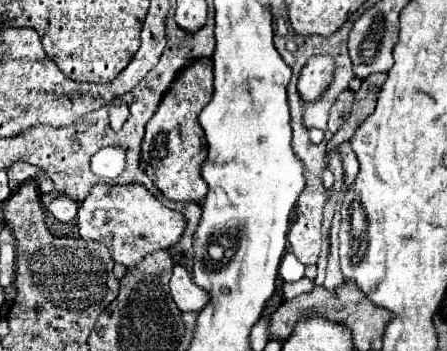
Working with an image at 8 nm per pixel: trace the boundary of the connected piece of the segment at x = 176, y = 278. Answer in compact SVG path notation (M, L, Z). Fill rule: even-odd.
M175 265L173 269L171 295L181 311L199 313L209 303L209 293L205 293L205 289L201 289L199 285L195 285L187 269L181 265Z

